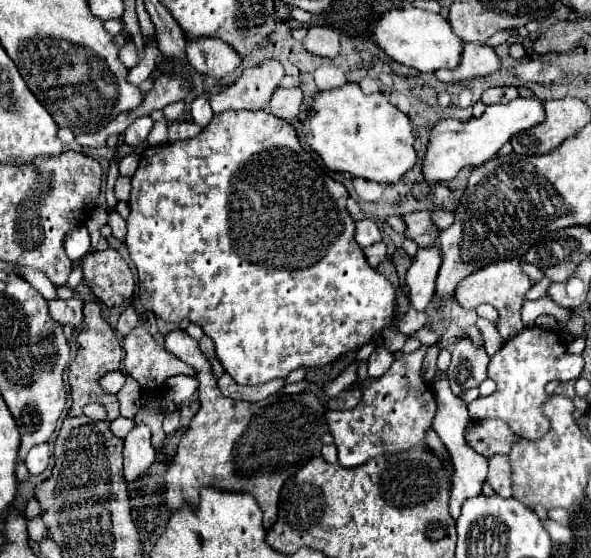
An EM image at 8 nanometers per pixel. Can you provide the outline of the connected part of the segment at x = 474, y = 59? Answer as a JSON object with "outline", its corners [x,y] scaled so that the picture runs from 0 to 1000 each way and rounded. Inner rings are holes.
{"outline":[[[788,79],[782,93],[782,115],[775,118],[775,125],[738,129],[738,140],[751,151],[768,151],[768,147],[788,147],[788,143],[829,136],[843,125],[846,125],[846,104],[836,93],[836,86],[819,79]]]}

